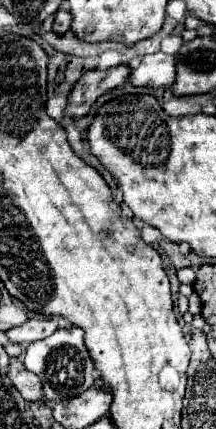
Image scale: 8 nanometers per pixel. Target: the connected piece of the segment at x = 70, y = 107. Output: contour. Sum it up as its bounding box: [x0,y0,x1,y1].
[65,66,129,118]

